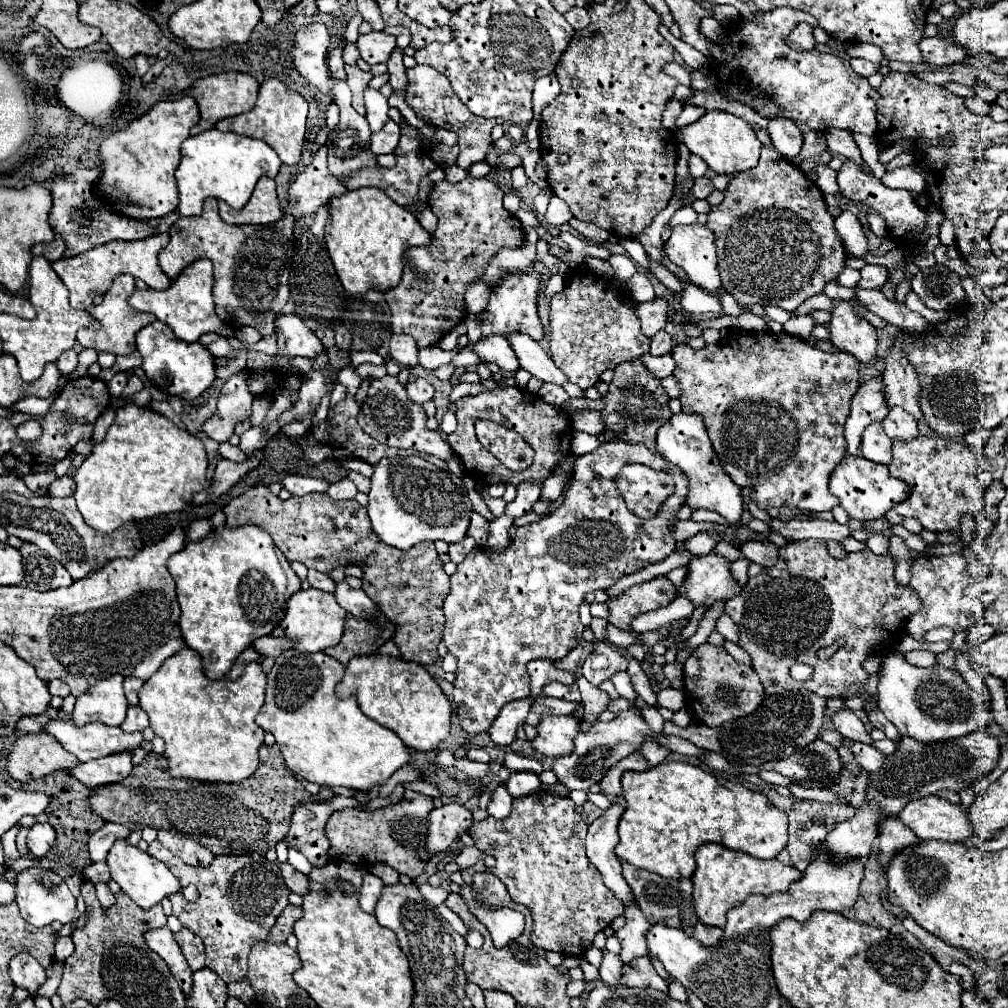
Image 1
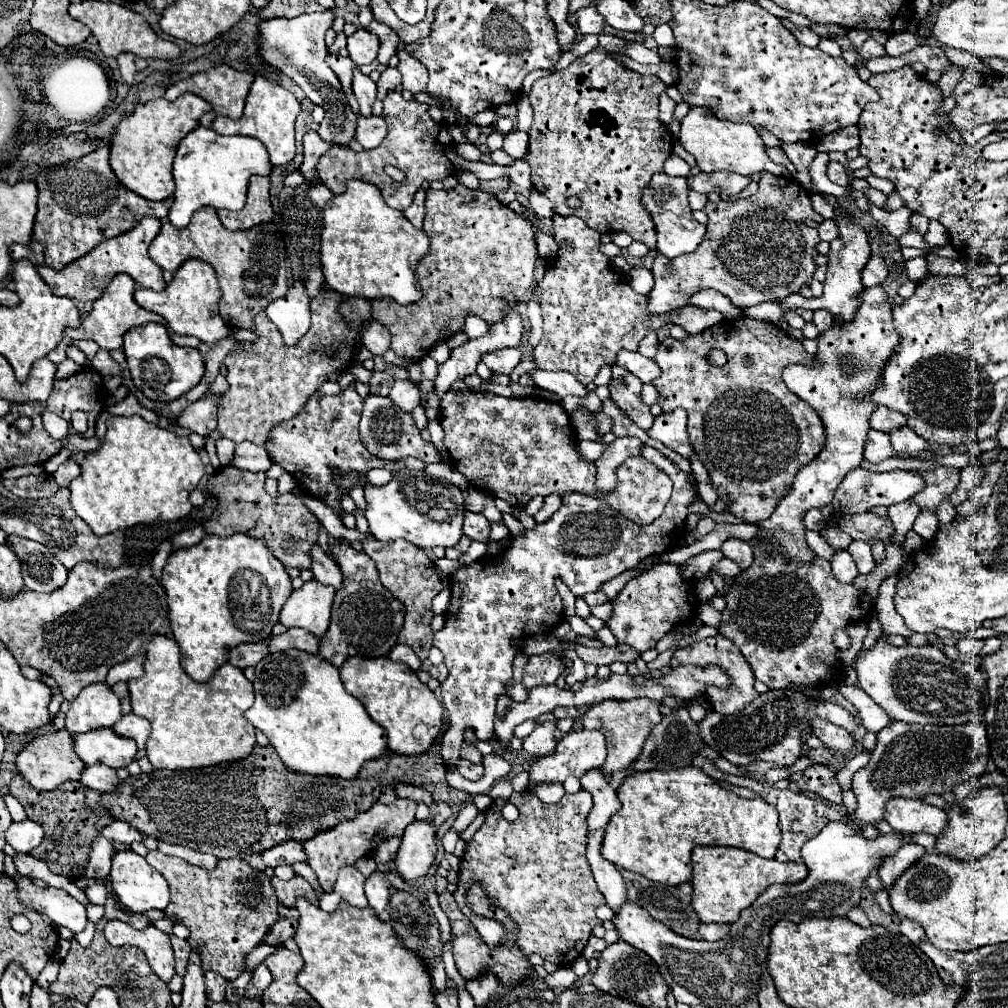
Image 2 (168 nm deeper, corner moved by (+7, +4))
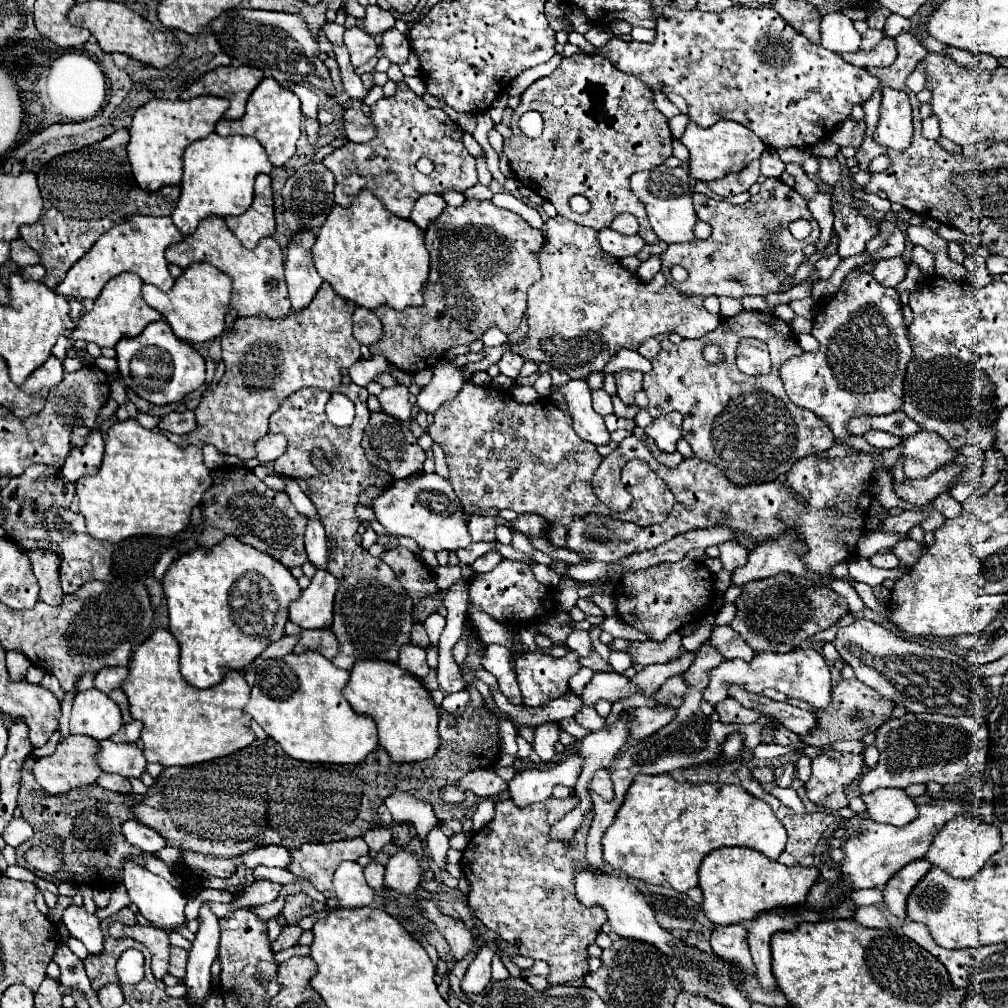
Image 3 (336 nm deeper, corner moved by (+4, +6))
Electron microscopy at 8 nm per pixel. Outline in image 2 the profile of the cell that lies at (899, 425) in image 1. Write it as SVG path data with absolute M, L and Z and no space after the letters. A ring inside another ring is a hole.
M907 425L889 431L889 437L891 437L891 443L893 443L895 453L913 455L913 453L919 453L919 451L923 451L923 449L931 449L931 445L929 445L925 439L921 439L921 437L919 437L911 427L907 427Z

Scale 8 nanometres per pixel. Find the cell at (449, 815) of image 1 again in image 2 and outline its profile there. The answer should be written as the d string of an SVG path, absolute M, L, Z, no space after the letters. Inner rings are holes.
M431 819L425 821L413 821L407 825L401 847L395 855L395 865L399 875L405 881L413 881L423 877L437 855L437 835L435 825Z

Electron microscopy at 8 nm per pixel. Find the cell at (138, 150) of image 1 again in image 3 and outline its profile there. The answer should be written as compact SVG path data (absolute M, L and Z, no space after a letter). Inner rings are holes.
M196 97L190 101L154 99L140 107L134 115L128 143L128 159L140 189L156 191L166 185L178 185L182 181L184 149L196 139L208 137L228 107L230 101L222 97Z

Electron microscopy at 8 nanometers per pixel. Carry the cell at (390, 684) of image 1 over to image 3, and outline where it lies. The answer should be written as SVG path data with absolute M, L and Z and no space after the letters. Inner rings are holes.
M358 661L350 671L350 681L344 687L344 697L348 699L348 703L352 705L352 709L356 713L362 713L362 715L368 715L374 719L374 723L378 727L378 743L392 757L392 761L396 761L396 763L424 761L428 757L434 757L434 753L438 751L440 709L436 707L430 691L420 683L420 679L416 679L408 671L400 669L400 665L388 663L388 661Z

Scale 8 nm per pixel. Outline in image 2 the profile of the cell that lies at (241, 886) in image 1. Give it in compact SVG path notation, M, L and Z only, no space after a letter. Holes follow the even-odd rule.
M157 849L149 851L145 859L149 865L153 865L167 879L167 883L171 887L171 901L165 909L165 917L179 919L179 923L183 923L189 929L187 941L193 947L193 951L199 953L201 967L205 971L221 973L225 979L237 979L245 971L245 965L243 965L245 955L263 941L269 927L279 917L279 913L277 913L279 901L277 901L273 883L267 877L267 873L251 867L247 861L237 859L237 857L235 859L219 859L215 869L211 869L211 871L201 869L201 867L193 867L187 861L181 861L179 857L163 855Z

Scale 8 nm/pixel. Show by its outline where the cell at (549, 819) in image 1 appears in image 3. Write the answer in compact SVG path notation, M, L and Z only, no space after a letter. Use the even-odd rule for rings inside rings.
M574 795L568 799L550 797L544 803L532 803L524 809L518 809L508 799L498 801L496 817L492 819L492 823L488 823L482 831L478 831L470 839L470 845L464 849L460 861L462 873L470 883L468 907L474 911L474 917L480 919L480 923L486 925L490 931L498 933L500 939L516 945L520 949L518 955L546 961L550 967L550 973L546 975L550 985L576 981L588 973L588 947L594 943L596 935L600 933L600 927L606 923L602 909L588 909L580 905L574 893L574 869L588 867L584 853L586 853L586 833L588 833L588 825L592 823L592 813L584 817L582 827L576 831L576 841L570 847L564 847L560 845L560 841L552 841L548 837L548 829L574 807L576 807Z

